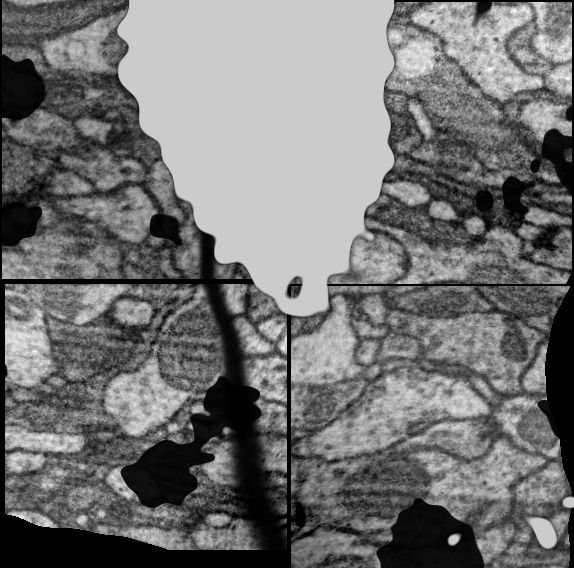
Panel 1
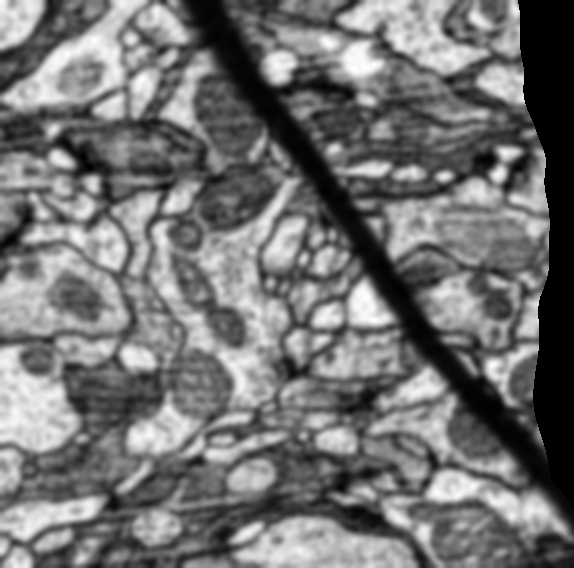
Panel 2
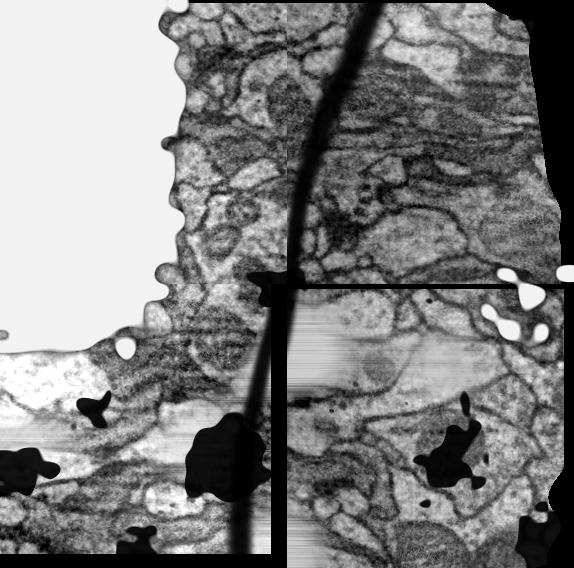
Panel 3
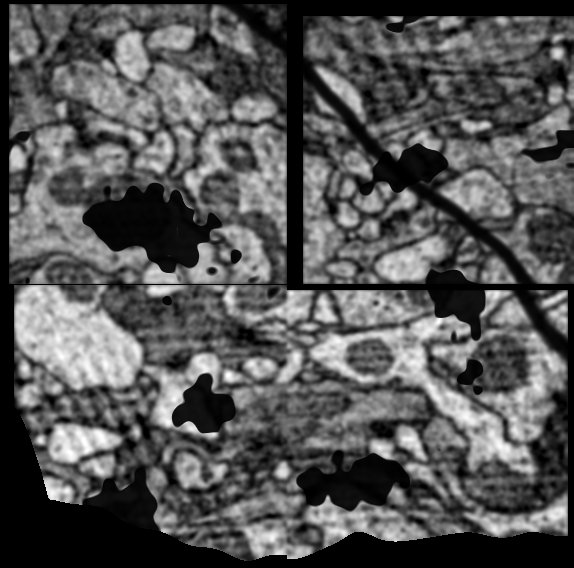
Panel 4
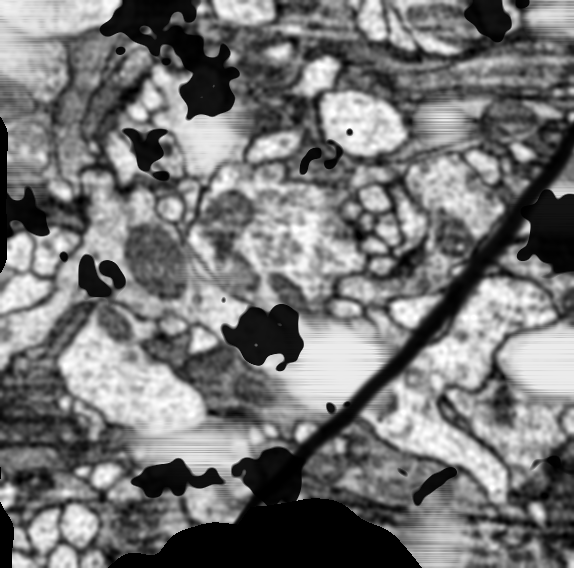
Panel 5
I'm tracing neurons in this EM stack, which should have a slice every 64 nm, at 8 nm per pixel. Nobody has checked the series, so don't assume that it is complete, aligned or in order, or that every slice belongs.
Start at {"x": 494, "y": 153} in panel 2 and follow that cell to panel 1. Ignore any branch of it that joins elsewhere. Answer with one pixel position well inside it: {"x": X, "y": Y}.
{"x": 542, "y": 218}

